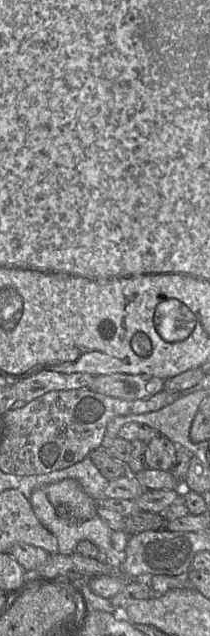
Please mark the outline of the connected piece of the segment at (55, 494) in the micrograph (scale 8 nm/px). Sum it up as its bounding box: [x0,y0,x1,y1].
[30,479,125,568]

